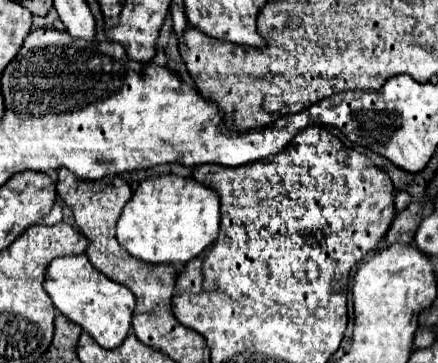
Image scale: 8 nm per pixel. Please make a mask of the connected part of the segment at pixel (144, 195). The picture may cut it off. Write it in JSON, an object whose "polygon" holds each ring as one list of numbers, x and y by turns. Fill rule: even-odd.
{"polygon":[[175,174,143,180,125,204,117,222,119,244,135,258,151,264,185,264,199,256,219,234,219,194,193,178]]}

